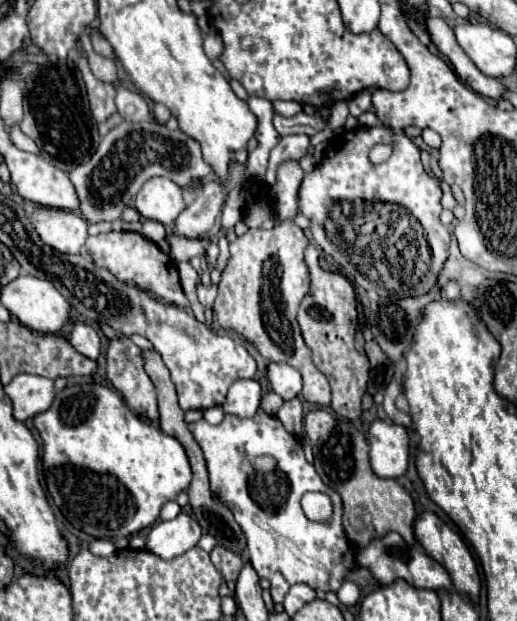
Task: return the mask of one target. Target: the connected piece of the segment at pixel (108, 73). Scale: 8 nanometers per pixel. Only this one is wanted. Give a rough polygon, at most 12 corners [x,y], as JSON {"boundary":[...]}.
{"boundary":[[90,35],[80,37],[92,73],[106,83],[116,79],[116,63],[92,49]]}

